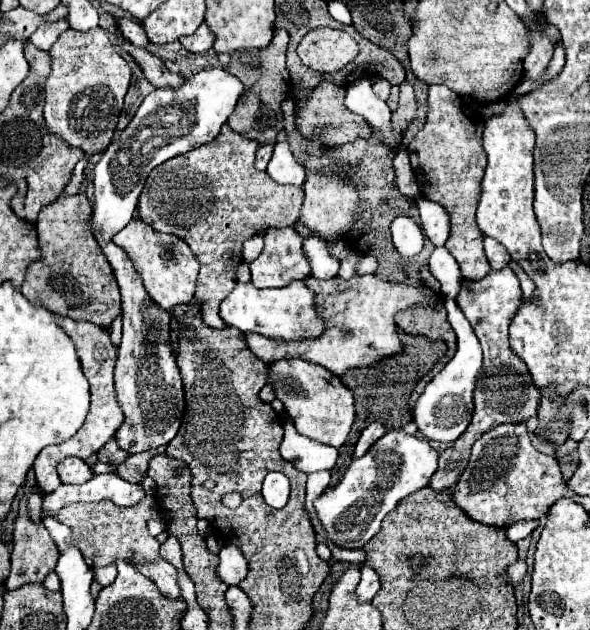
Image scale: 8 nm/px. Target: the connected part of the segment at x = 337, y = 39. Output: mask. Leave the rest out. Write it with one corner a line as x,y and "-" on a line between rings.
329,27
311,29
299,43
301,61
319,73
335,73
357,55
359,45
347,33

